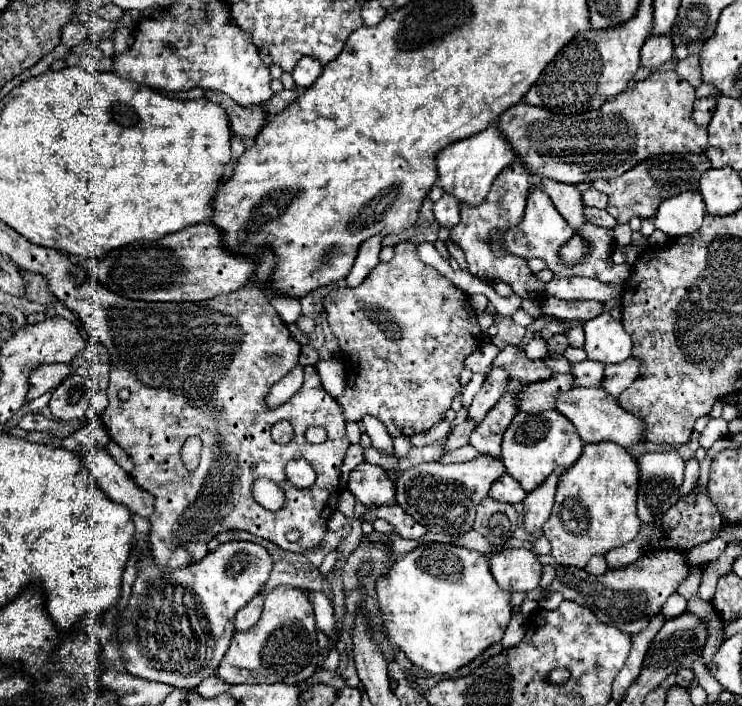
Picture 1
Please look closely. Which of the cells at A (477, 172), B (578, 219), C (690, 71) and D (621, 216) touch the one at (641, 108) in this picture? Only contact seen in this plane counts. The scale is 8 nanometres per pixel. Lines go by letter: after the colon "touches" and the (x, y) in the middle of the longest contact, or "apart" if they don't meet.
A: touches (505, 140)
B: touches (558, 181)
C: touches (683, 79)
D: touches (647, 158)

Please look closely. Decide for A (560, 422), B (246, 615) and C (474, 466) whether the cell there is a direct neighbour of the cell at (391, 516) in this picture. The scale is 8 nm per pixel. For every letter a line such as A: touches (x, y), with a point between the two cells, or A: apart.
A: apart
B: apart
C: touches (412, 517)

